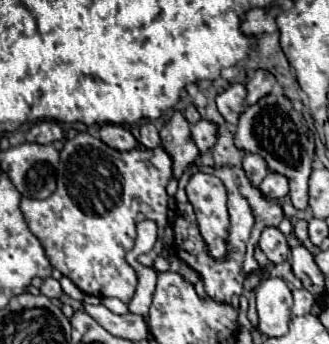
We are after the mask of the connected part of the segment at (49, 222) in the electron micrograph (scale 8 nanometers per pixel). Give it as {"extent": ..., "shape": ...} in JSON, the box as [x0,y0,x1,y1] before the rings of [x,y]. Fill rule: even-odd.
{"extent":[20,133,172,303],"shape":[[[78,133],[74,139],[68,139],[64,143],[64,149],[60,151],[60,169],[58,169],[58,189],[48,199],[28,199],[24,197],[20,203],[22,215],[26,219],[28,229],[34,237],[40,239],[48,261],[52,267],[56,267],[64,277],[68,277],[80,291],[86,295],[96,297],[116,297],[124,303],[130,303],[136,291],[136,271],[124,255],[134,247],[136,239],[136,223],[144,219],[152,219],[158,225],[158,243],[154,249],[146,255],[140,255],[138,262],[145,267],[152,267],[154,259],[162,253],[162,233],[166,227],[166,213],[168,213],[168,193],[166,185],[172,179],[172,159],[170,155],[158,147],[158,149],[134,149],[128,155],[110,149],[106,143],[102,143],[98,137],[92,137],[90,133]]]}

